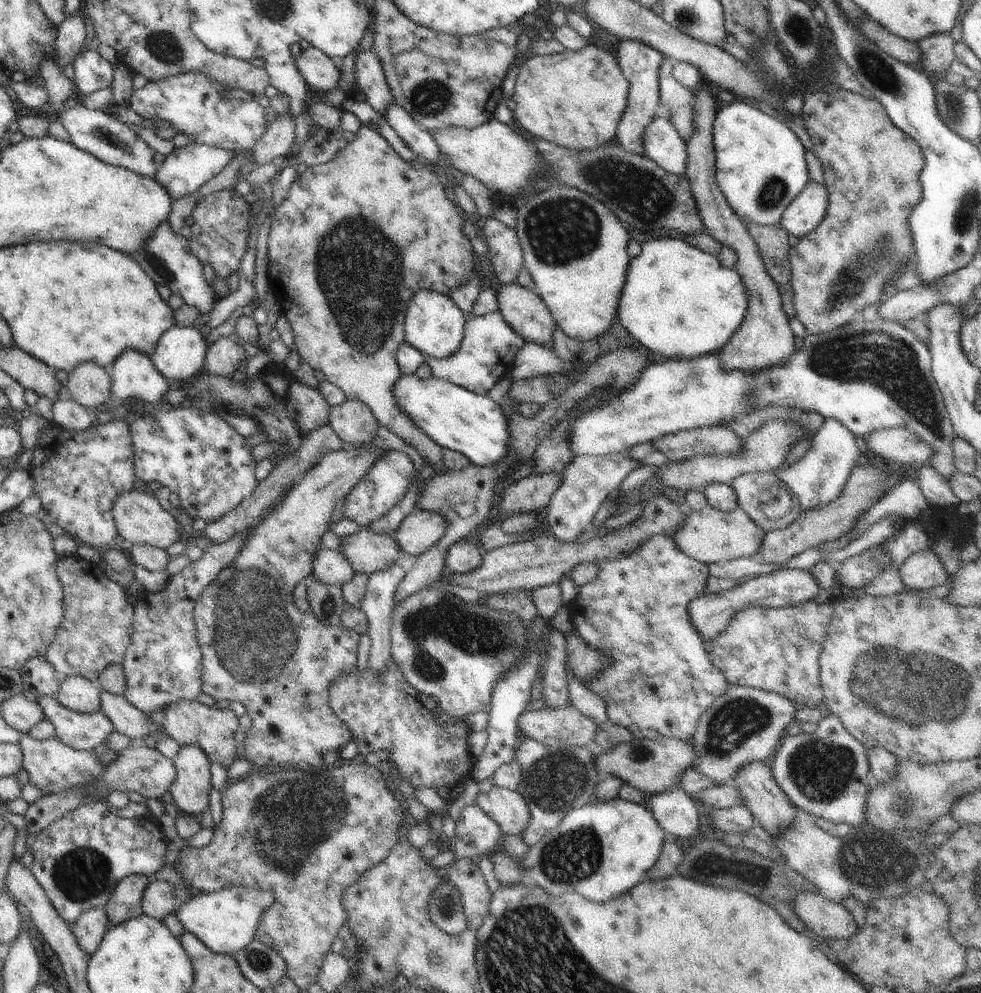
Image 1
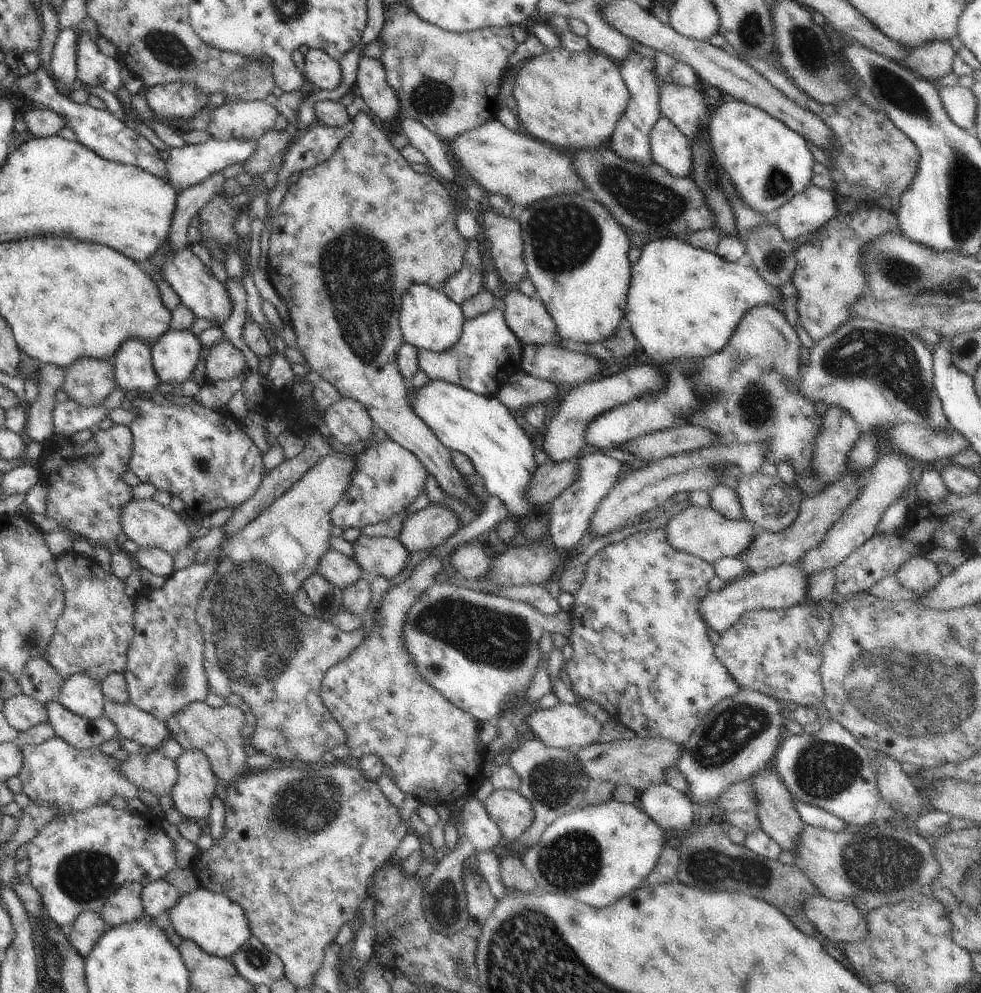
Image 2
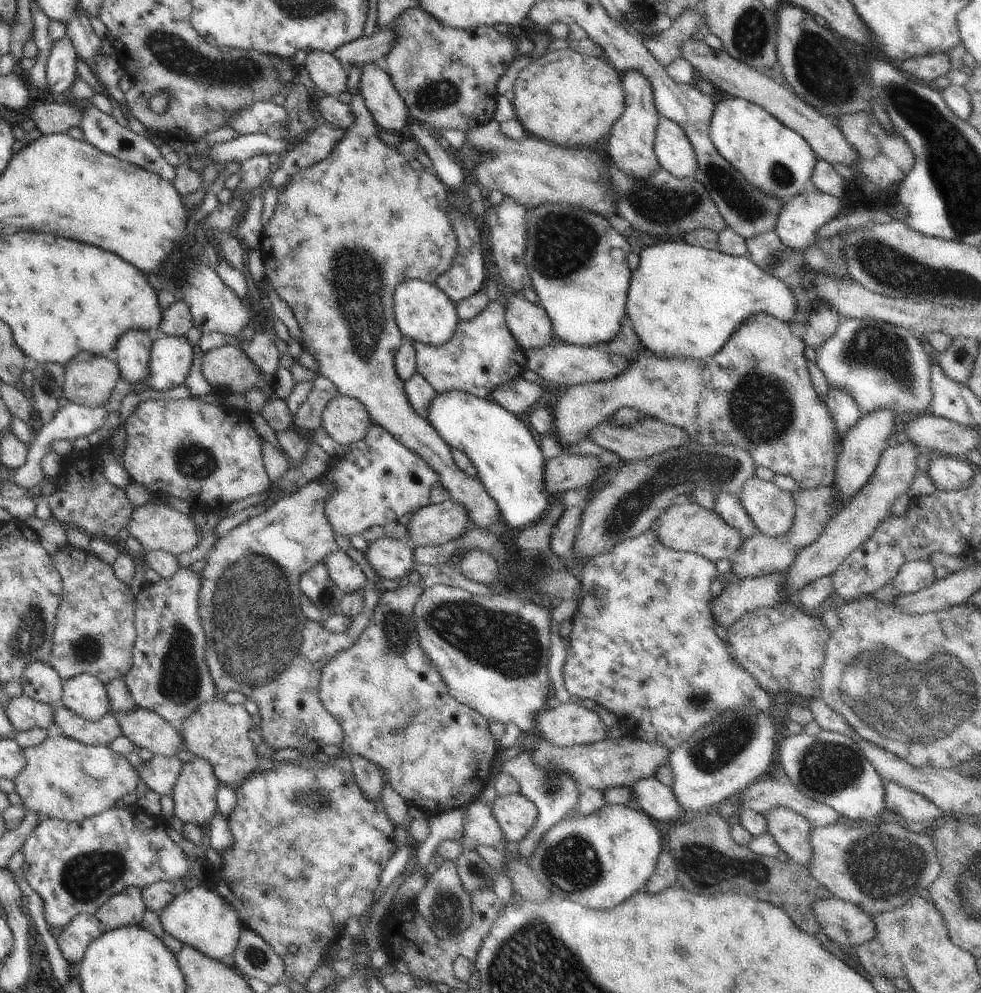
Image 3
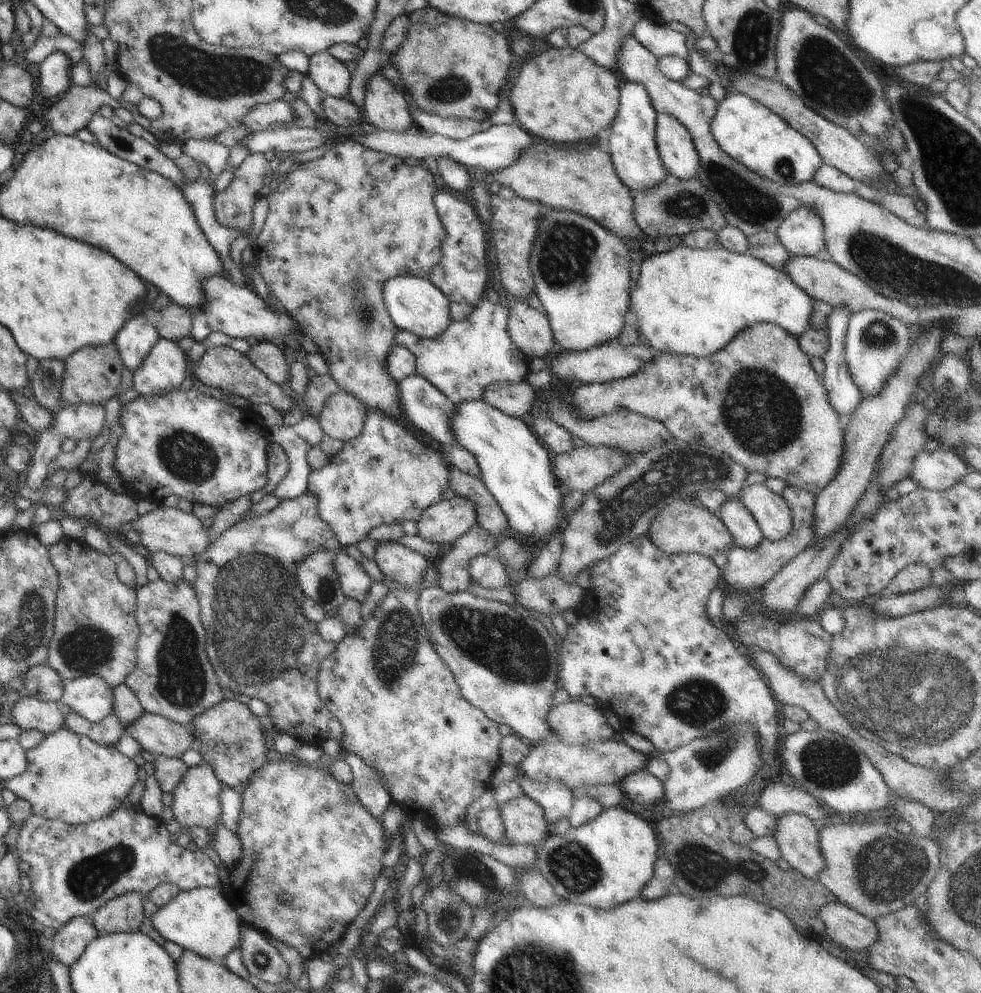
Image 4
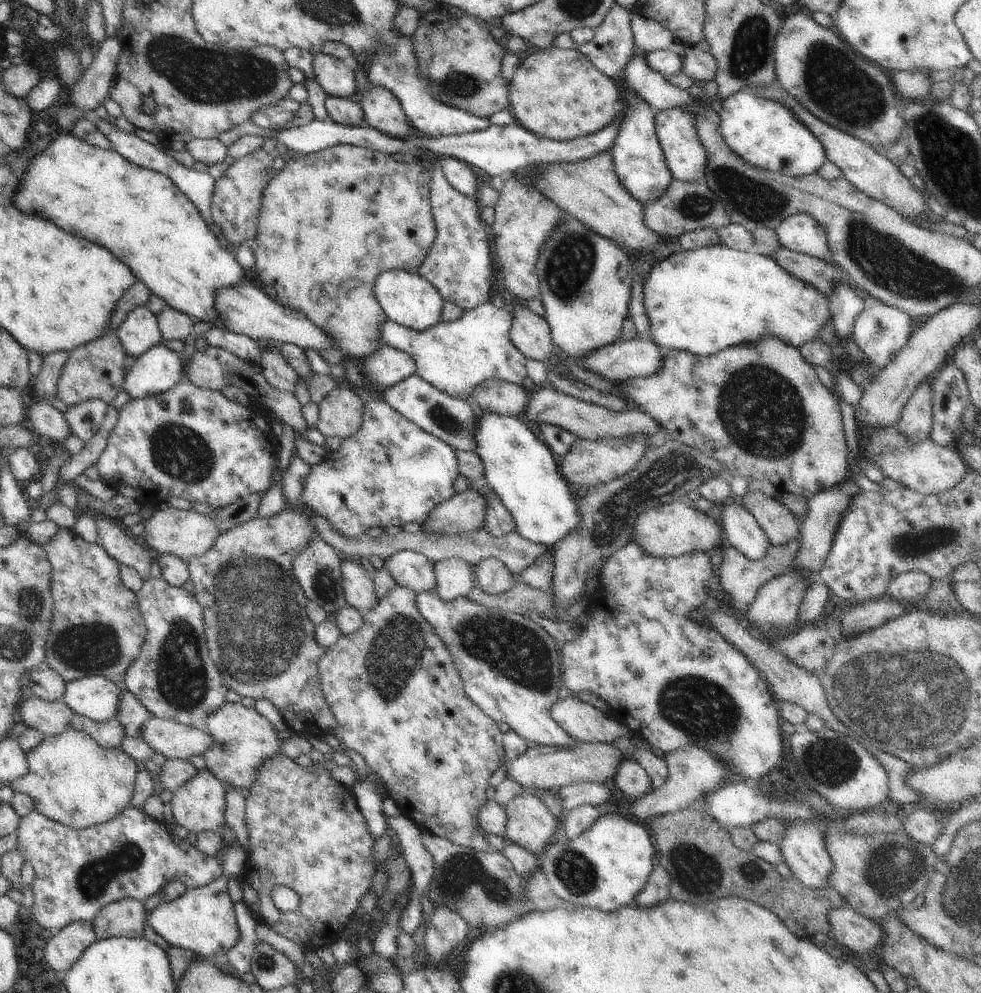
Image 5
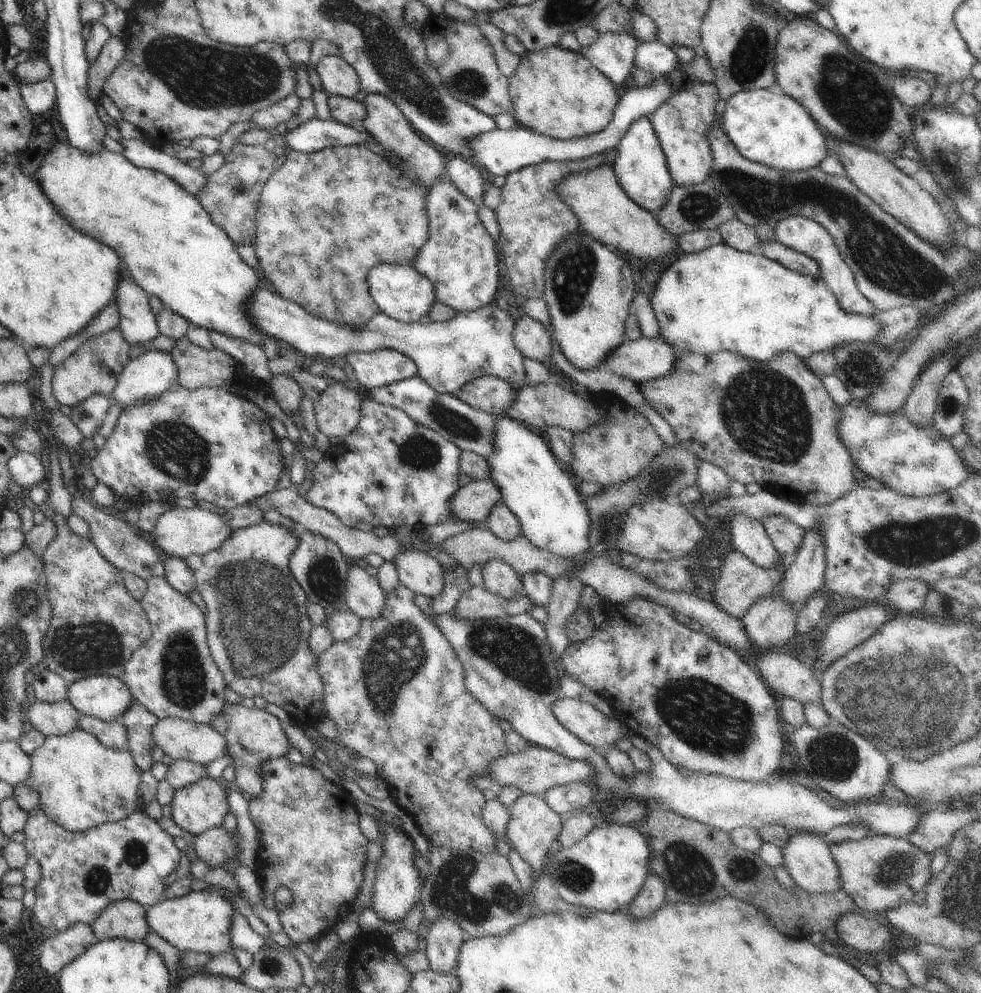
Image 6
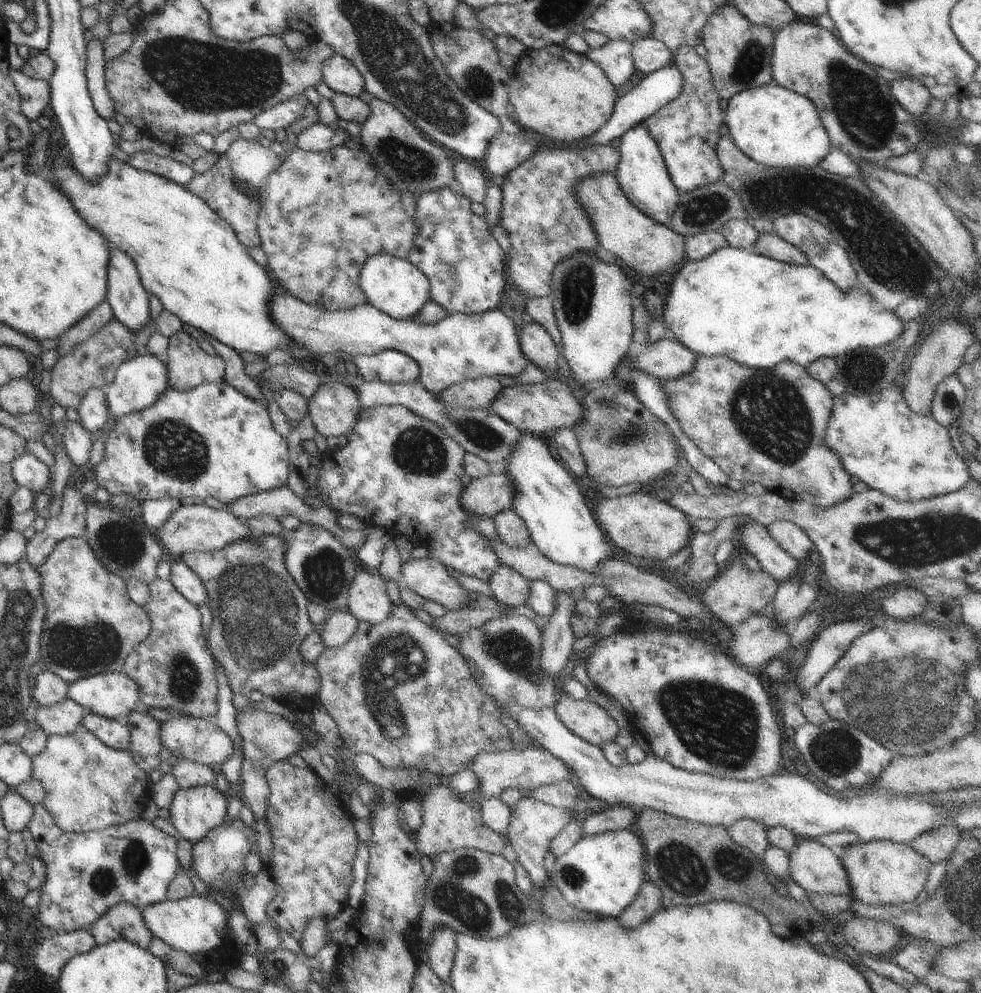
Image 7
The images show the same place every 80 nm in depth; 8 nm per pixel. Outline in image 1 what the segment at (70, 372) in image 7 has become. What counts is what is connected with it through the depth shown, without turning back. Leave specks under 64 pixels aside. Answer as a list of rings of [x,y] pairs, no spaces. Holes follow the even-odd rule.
[[[83,362],[70,373],[66,387],[77,403],[100,408],[109,397],[110,371],[99,367],[95,362]]]

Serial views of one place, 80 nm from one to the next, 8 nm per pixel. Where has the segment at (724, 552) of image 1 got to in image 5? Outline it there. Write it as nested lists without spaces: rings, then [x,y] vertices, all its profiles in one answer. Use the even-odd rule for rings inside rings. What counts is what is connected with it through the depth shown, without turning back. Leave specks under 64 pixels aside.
[[[683,499],[662,505],[656,510],[642,513],[637,520],[633,540],[649,555],[655,557],[677,557],[689,552],[708,553],[726,545],[723,528],[716,522],[717,513],[706,514],[690,507]]]

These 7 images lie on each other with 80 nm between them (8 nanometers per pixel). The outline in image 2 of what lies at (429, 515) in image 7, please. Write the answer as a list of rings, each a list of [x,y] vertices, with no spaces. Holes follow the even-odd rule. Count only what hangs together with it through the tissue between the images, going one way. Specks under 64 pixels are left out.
[[[392,439],[367,447],[356,456],[357,471],[351,485],[338,504],[331,510],[333,524],[338,528],[364,528],[368,524],[388,520],[406,510],[425,488],[427,470],[409,450]]]

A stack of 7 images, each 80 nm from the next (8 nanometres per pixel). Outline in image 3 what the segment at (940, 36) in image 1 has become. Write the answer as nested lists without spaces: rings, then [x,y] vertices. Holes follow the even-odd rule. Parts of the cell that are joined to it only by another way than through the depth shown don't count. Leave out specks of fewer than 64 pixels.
[[[934,51],[925,55],[916,55],[902,61],[900,68],[916,80],[929,84],[950,70],[950,55],[946,51]]]

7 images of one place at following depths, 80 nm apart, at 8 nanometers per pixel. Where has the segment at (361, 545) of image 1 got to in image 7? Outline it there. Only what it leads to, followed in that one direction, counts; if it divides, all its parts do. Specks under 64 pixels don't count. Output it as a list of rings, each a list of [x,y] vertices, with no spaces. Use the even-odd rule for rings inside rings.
[[[435,558],[410,559],[401,568],[402,586],[414,590],[428,601],[446,605],[449,611],[469,607],[469,591],[454,580],[446,567]]]

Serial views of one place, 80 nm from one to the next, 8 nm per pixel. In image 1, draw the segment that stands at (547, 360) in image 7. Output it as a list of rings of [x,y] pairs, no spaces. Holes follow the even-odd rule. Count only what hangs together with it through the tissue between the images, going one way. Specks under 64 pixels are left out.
[[[516,282],[497,291],[498,310],[510,328],[526,342],[548,346],[557,326],[544,301],[529,288]]]

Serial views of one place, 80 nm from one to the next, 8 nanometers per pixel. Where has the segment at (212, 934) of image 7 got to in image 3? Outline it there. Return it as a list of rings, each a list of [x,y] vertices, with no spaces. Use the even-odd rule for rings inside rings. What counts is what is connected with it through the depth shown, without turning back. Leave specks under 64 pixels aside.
[[[202,884],[185,889],[160,914],[164,931],[172,934],[183,945],[197,948],[203,955],[221,961],[230,960],[235,953],[244,924],[238,911],[217,892]]]

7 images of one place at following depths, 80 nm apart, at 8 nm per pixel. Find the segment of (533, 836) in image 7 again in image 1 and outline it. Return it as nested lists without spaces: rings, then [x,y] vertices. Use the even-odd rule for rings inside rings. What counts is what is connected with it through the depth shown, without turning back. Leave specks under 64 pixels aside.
[[[493,785],[488,792],[477,794],[475,805],[500,825],[504,835],[518,834],[529,825],[528,805],[517,790]]]

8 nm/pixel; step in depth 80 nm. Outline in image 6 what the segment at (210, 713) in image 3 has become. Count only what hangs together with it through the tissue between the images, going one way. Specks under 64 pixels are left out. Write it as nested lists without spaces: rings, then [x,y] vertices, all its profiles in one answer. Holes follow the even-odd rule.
[[[226,702],[222,710],[213,718],[213,722],[209,724],[216,732],[223,734],[228,743],[226,743],[225,754],[232,757],[232,764],[234,765],[236,777],[232,781],[231,787],[242,791],[249,797],[257,797],[262,792],[262,763],[267,760],[277,759],[284,756],[288,752],[291,744],[286,738],[286,734],[282,729],[278,717],[272,715],[264,709],[257,709],[255,706],[247,709],[242,705],[235,705],[234,703]]]

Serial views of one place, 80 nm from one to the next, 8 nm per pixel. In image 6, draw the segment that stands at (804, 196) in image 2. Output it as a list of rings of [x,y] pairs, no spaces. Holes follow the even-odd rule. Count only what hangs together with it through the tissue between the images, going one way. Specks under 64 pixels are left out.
[[[804,215],[789,216],[777,224],[775,238],[780,244],[812,257],[820,265],[822,278],[845,313],[855,315],[874,314],[876,308],[860,292],[850,267],[841,257],[840,251],[831,239],[830,233],[821,224]]]

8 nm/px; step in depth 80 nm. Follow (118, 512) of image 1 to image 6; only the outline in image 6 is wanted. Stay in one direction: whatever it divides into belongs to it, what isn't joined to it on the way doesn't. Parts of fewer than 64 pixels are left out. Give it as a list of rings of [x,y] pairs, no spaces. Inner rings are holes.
[[[201,505],[189,509],[173,506],[158,518],[150,533],[158,549],[186,561],[190,555],[202,556],[217,549],[226,540],[226,537],[231,535],[232,531],[229,525],[223,521],[220,511]]]

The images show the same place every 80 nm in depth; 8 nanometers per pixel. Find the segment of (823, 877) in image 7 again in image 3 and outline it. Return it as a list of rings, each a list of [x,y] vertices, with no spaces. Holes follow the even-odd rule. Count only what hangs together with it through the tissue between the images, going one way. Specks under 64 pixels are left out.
[[[774,807],[762,813],[767,822],[767,831],[774,837],[778,846],[788,854],[790,862],[796,862],[807,868],[811,859],[810,844],[812,825],[806,817],[794,809]]]

